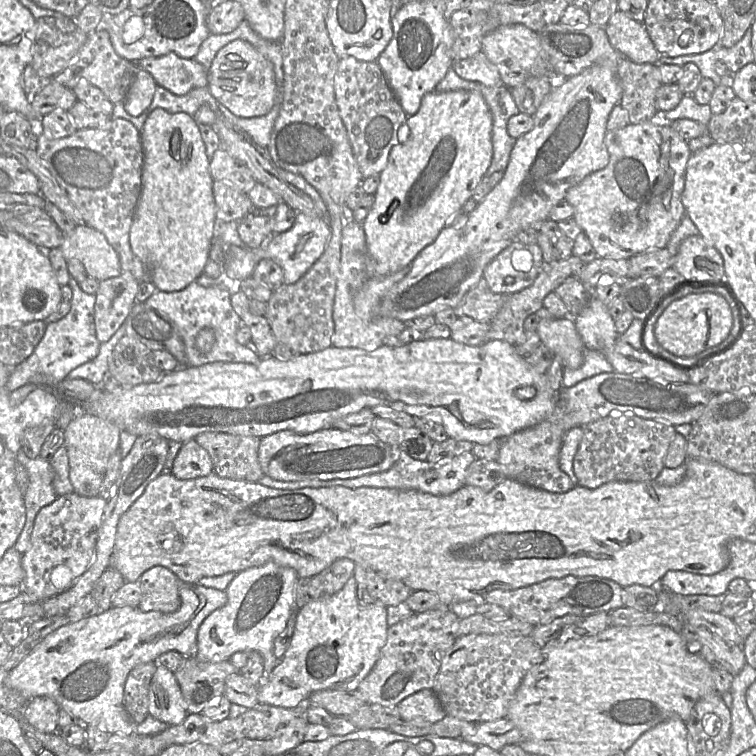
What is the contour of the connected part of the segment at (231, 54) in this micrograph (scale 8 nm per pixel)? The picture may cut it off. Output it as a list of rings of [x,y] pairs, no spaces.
[[[236,39],[221,48],[208,71],[208,89],[219,104],[238,117],[266,115],[275,104],[276,81],[273,63],[249,42]]]

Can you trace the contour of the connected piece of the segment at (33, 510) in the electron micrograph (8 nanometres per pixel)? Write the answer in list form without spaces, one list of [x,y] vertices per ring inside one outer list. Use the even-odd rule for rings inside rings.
[[[22,449],[18,450],[16,458],[28,476],[28,484],[24,490],[25,524],[14,544],[14,548],[24,554],[30,546],[37,513],[42,507],[52,503],[58,495],[53,487],[54,470],[48,459],[41,456],[29,458]]]

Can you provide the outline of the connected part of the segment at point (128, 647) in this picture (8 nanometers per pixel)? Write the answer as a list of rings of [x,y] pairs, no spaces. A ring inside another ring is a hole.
[[[184,583],[179,590],[179,596],[181,605],[172,613],[143,612],[138,607],[130,606],[111,607],[99,615],[62,626],[49,634],[28,657],[9,672],[6,685],[29,699],[37,696],[50,697],[61,709],[73,714],[87,725],[98,725],[98,728],[103,728],[110,735],[135,734],[136,725],[123,705],[124,687],[129,673],[139,665],[157,662],[161,655],[169,651],[192,657],[196,650],[200,625],[212,612],[223,607],[228,601],[226,591],[208,588],[198,583]]]

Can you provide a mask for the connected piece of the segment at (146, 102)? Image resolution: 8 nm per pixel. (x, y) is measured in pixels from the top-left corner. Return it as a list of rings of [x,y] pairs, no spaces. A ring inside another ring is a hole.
[[[138,69],[130,86],[124,108],[131,116],[139,116],[151,105],[156,91],[156,82],[145,70]]]

